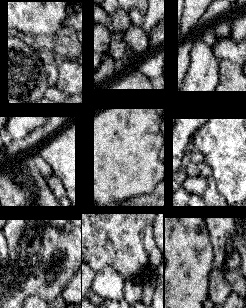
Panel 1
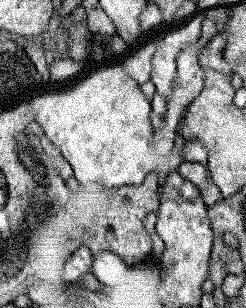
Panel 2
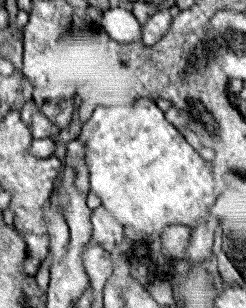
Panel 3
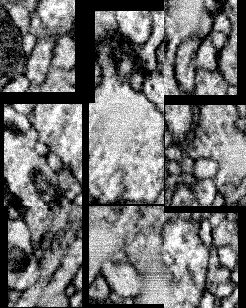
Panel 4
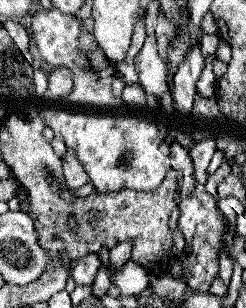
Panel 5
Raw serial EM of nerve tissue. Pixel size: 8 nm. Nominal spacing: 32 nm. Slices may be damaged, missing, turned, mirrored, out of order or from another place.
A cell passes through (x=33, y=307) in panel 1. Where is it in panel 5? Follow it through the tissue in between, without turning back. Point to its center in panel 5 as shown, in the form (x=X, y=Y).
(x=61, y=305)

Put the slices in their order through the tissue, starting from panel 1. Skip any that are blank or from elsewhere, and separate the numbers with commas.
1, 2, 3, 4, 5

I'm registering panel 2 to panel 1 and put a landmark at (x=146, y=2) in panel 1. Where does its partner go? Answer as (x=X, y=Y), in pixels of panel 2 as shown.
(x=135, y=21)

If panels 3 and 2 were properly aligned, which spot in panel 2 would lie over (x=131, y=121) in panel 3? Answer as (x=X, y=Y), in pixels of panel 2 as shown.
(x=105, y=166)

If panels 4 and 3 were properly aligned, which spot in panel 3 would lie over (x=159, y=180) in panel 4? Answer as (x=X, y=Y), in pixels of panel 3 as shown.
(x=92, y=128)

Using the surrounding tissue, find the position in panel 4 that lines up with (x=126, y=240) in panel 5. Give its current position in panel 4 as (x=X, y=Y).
(x=124, y=245)

